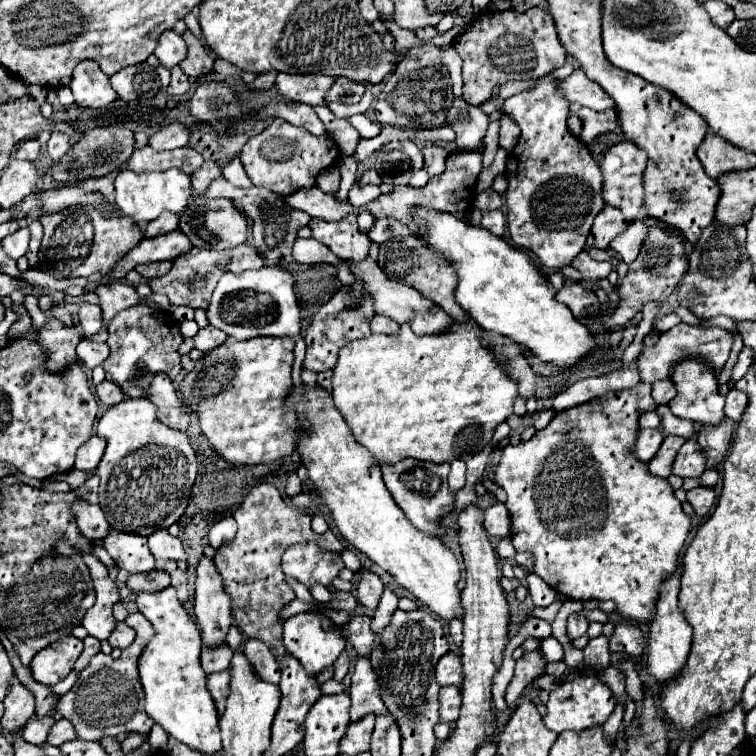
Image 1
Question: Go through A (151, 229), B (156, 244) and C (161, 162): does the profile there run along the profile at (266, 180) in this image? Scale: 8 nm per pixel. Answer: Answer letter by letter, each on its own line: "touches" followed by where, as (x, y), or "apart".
A: apart
B: apart
C: apart

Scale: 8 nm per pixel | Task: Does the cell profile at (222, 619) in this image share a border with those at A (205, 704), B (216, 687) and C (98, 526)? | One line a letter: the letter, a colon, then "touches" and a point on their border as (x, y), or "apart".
A: touches (199, 631)
B: apart
C: apart

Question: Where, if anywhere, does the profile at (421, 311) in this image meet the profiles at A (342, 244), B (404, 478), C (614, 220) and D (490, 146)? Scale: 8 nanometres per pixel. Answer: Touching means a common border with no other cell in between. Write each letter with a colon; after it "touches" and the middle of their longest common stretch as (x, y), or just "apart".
A: touches (358, 261)
B: apart
C: apart
D: apart

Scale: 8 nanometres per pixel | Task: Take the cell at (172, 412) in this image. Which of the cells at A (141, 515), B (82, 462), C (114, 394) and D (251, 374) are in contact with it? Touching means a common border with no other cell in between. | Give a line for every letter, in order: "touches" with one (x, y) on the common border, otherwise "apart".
A: touches (160, 420)
B: apart
C: apart
D: touches (178, 393)

